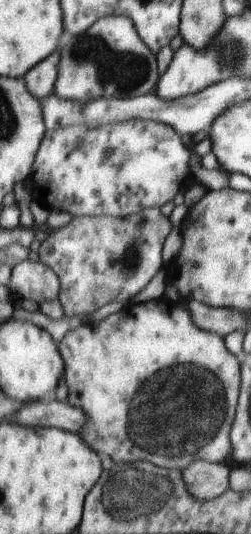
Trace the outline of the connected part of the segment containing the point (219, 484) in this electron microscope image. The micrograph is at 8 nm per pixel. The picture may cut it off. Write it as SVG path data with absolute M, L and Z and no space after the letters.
M198 459L181 469L189 493L197 501L211 501L229 489L229 467L223 463L209 463Z

